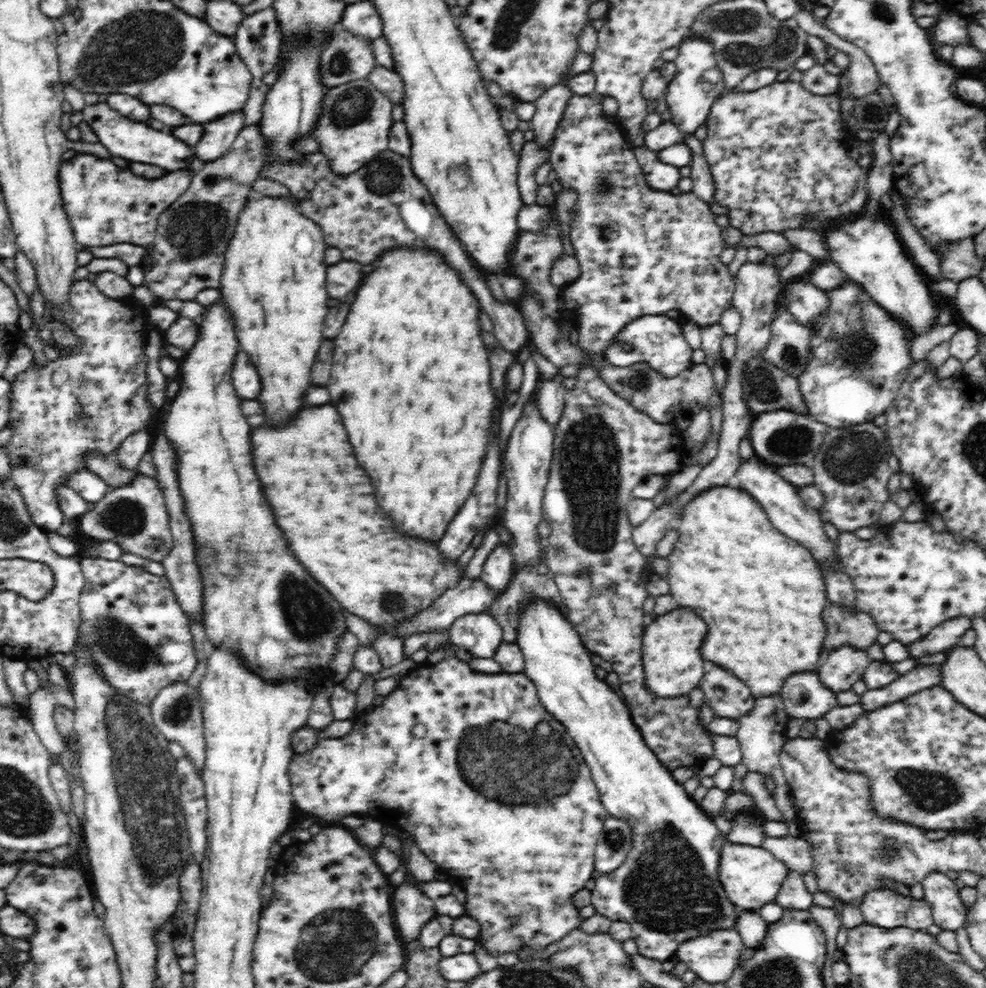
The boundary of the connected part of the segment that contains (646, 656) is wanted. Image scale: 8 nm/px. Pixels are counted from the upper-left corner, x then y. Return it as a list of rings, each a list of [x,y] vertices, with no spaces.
[[[678,608],[678,610],[670,610],[668,614],[654,617],[651,624],[646,625],[642,637],[642,656],[643,669],[646,672],[646,684],[660,697],[672,698],[680,697],[682,693],[690,693],[694,688],[699,687],[704,673],[708,667],[708,663],[703,657],[702,640],[706,636],[706,624],[704,620],[694,614],[688,608]]]

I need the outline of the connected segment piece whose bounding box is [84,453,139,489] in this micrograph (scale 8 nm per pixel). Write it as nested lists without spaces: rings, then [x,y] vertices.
[[[89,453],[84,465],[100,479],[104,480],[109,485],[109,489],[128,486],[130,482],[136,480],[139,473],[136,470],[128,470],[120,466],[116,461],[116,456],[112,455]]]

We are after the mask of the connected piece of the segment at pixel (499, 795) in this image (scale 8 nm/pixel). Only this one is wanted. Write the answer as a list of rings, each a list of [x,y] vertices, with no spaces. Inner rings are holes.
[[[450,656],[434,666],[411,670],[397,685],[396,690],[386,696],[381,705],[372,706],[370,710],[356,715],[351,731],[344,737],[322,739],[309,751],[293,754],[288,772],[295,805],[317,817],[322,825],[337,825],[346,816],[358,815],[378,819],[384,826],[391,826],[396,831],[409,832],[418,848],[467,893],[465,916],[480,924],[480,935],[476,942],[480,941],[483,950],[492,957],[498,957],[503,952],[517,952],[524,946],[538,952],[558,943],[570,930],[579,929],[583,919],[579,909],[572,903],[572,897],[584,888],[585,882],[594,874],[597,835],[603,829],[604,820],[609,814],[602,804],[599,790],[581,750],[575,745],[567,728],[544,708],[535,684],[523,672],[482,673],[473,671],[467,662]],[[416,724],[422,724],[426,728],[426,734],[420,738],[412,734],[412,728]]]

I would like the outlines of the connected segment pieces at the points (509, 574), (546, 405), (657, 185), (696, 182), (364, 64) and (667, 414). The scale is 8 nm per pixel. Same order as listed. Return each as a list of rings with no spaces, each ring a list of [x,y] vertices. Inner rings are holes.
[[[500,544],[483,564],[480,579],[495,592],[504,592],[514,578],[513,557],[508,544]]]
[[[560,373],[549,379],[541,379],[537,394],[536,404],[541,416],[553,427],[560,422],[563,414],[564,394],[567,389],[564,387],[562,379],[563,376]]]
[[[634,146],[636,158],[640,168],[644,171],[645,179],[650,188],[660,191],[672,191],[676,189],[681,179],[677,166],[664,164],[657,159],[657,151],[648,150],[646,147]]]
[[[695,133],[684,136],[683,142],[692,149],[692,160],[689,164],[691,168],[689,177],[693,182],[691,191],[710,205],[715,202],[714,192],[716,192],[716,187],[714,187],[714,179],[703,153],[703,143],[695,137]]]
[[[345,30],[334,33],[328,48],[319,56],[322,85],[330,89],[368,78],[377,64],[371,44],[371,38],[360,38]]]
[[[608,362],[602,366],[603,380],[634,408],[663,424],[675,424],[677,418],[691,419],[709,404],[713,393],[712,370],[706,363],[693,364],[674,378],[666,378],[654,371],[648,363],[636,363],[630,367],[617,367]]]

